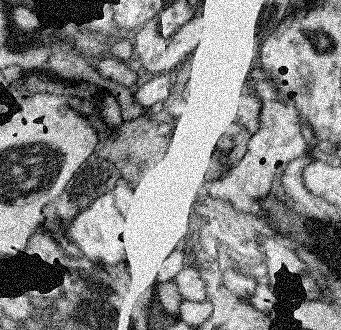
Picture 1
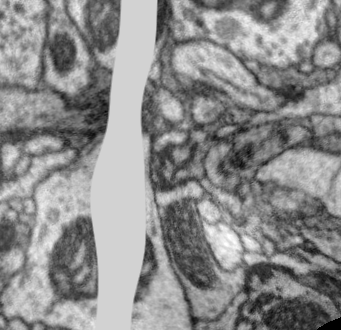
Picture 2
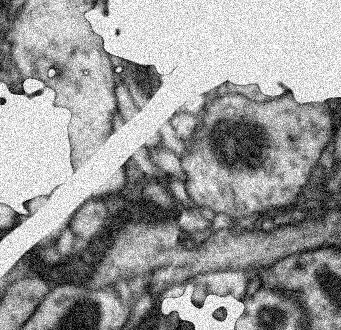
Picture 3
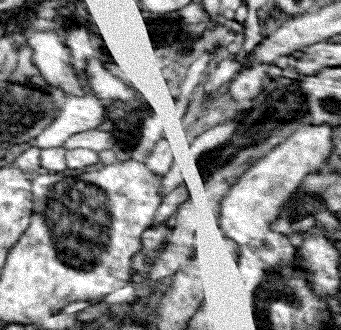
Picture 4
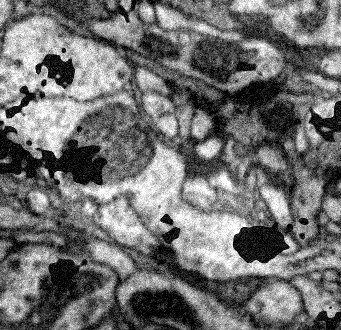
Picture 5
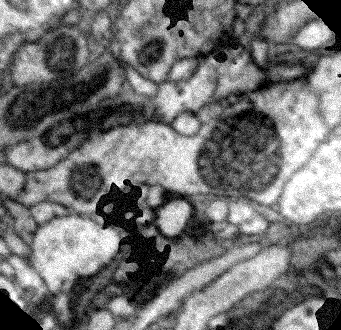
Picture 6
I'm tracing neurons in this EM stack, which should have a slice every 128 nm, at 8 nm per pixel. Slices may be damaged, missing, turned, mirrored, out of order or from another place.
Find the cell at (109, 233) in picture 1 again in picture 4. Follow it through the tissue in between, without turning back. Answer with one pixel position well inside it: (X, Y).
(53, 159)

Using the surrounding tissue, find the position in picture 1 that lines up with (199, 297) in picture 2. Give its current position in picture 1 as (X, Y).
(54, 239)

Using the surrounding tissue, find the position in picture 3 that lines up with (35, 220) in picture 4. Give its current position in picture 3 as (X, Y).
(261, 106)

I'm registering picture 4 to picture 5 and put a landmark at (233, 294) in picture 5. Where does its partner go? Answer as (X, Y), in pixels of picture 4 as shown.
(292, 121)

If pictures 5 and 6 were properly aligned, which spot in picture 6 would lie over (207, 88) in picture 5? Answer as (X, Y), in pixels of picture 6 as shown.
(212, 260)

